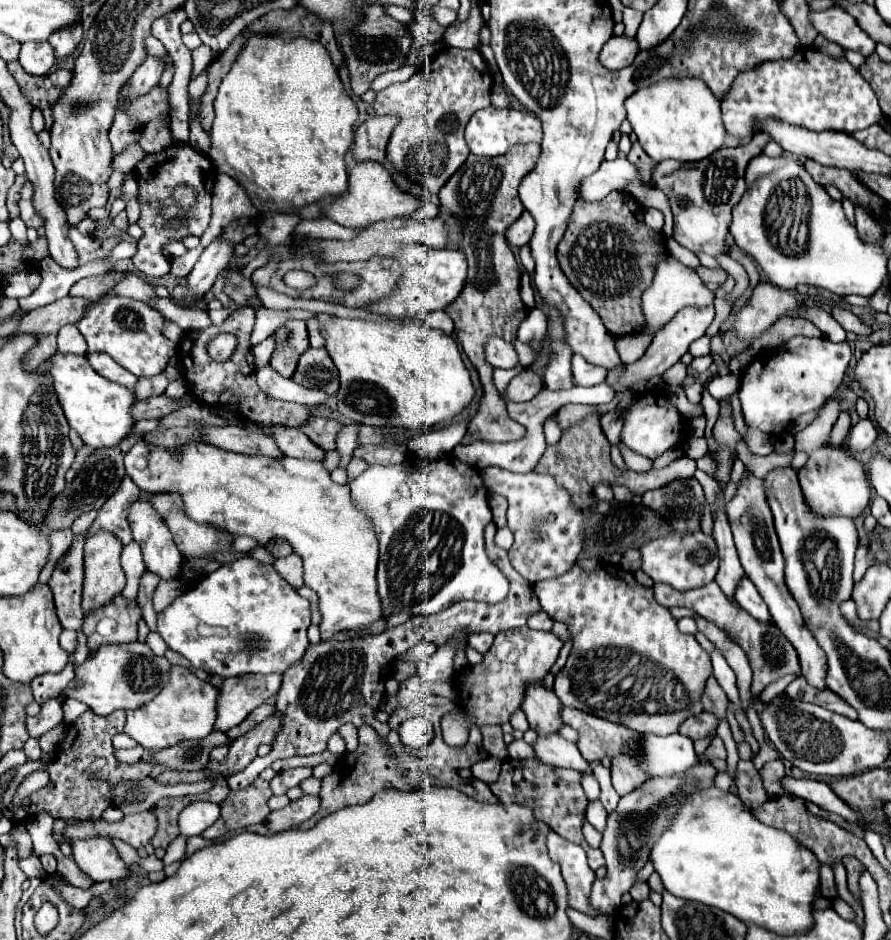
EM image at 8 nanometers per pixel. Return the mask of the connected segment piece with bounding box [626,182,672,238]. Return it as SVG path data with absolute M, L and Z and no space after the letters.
M632 182L632 186L628 186L626 190L634 198L642 200L642 204L652 206L652 208L658 208L664 214L666 224L664 224L664 230L662 232L666 234L666 238L670 238L672 236L672 212L670 212L670 204L668 204L666 194L662 190L658 190L658 188L654 188L654 186L646 186L644 188L644 184L638 184L638 182Z

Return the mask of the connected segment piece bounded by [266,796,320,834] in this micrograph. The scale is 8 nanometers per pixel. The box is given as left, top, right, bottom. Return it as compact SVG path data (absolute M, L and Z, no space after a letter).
M302 796L300 800L290 802L286 808L282 810L274 810L268 818L266 824L270 828L270 832L284 832L290 828L296 828L298 824L302 824L304 820L308 820L310 816L314 816L318 812L320 800L318 798L310 798L310 796Z

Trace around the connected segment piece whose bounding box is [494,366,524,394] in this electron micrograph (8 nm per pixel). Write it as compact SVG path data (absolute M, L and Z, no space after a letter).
M516 366L516 368L510 370L494 370L494 384L501 394L506 390L512 377L518 375L523 369L522 366Z

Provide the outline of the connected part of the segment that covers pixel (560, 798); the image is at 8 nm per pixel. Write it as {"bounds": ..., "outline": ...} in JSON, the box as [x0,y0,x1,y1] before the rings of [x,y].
{"bounds":[490,758,604,870],"outline":[[[506,758],[502,762],[502,770],[496,782],[490,784],[490,790],[494,792],[494,796],[502,802],[502,804],[520,804],[520,806],[528,806],[534,810],[536,820],[548,824],[556,834],[560,834],[562,838],[580,844],[586,854],[588,854],[588,866],[592,870],[598,870],[604,866],[604,858],[600,850],[594,850],[586,844],[584,836],[582,836],[582,820],[584,820],[584,810],[588,806],[588,798],[582,790],[580,784],[566,784],[562,782],[554,770],[546,764],[542,764],[540,760],[512,760]]]}

